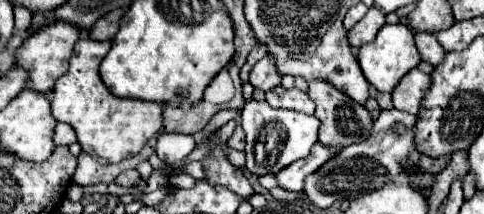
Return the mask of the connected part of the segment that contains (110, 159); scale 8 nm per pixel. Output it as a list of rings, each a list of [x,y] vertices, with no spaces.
[[[82,35],[70,57],[70,69],[62,75],[52,91],[52,115],[56,121],[68,123],[76,135],[82,151],[104,163],[120,163],[136,155],[146,141],[162,127],[162,107],[158,103],[140,99],[122,99],[108,91],[98,73],[98,63],[110,51],[110,41],[94,41]]]

